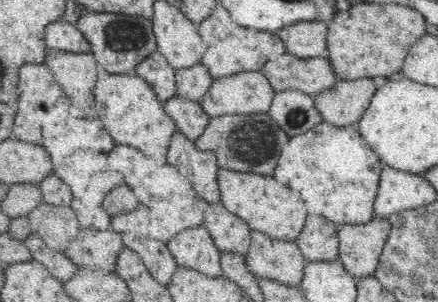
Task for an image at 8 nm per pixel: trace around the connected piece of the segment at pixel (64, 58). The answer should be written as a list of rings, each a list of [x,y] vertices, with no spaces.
[[[49,49],[45,65],[55,75],[54,80],[72,97],[71,119],[94,119],[96,115],[94,87],[97,83],[97,62],[90,52],[65,52]]]

